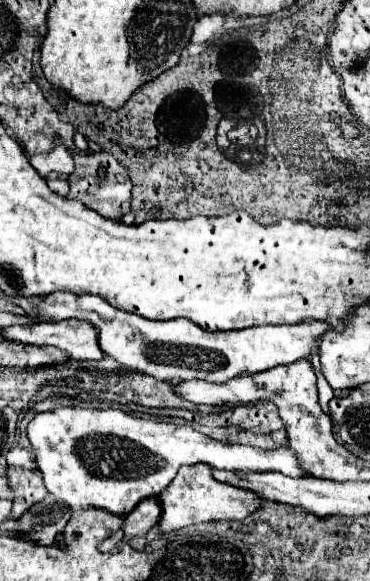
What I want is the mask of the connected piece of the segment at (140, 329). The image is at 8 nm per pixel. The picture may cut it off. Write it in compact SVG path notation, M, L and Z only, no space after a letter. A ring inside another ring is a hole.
M70 292L48 294L38 304L38 312L40 322L58 322L66 318L92 322L100 334L100 348L116 358L122 368L144 372L164 382L202 378L206 382L220 384L242 372L260 372L280 364L292 364L298 358L310 358L316 354L322 334L326 334L326 330L334 330L326 322L312 320L308 324L302 322L294 326L258 326L250 330L208 332L184 318L154 322L122 312L98 296Z

